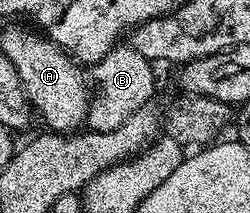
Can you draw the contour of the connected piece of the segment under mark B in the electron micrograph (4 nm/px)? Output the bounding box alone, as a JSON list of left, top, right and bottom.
[86,44,156,131]

